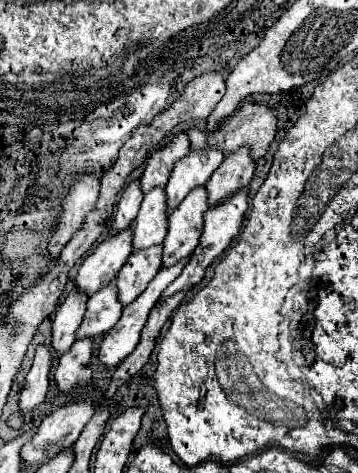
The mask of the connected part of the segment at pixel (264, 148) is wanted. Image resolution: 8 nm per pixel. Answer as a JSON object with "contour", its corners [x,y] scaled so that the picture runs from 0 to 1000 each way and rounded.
{"contour":[[[687,216],[687,220],[670,228],[670,237],[648,241],[642,249],[631,249],[631,254],[615,262],[609,275],[581,279],[581,275],[559,275],[559,271],[531,271],[520,283],[525,283],[525,292],[531,292],[531,313],[542,313],[542,317],[609,313],[609,317],[620,317],[626,326],[642,326],[642,321],[659,321],[659,317],[676,313],[676,309],[693,309],[693,313],[698,313],[698,334],[704,334],[704,338],[721,338],[721,334],[732,334],[732,330],[749,321],[749,309],[754,309],[754,300],[760,300],[765,288],[771,288],[771,241],[765,241],[749,224]]]}

